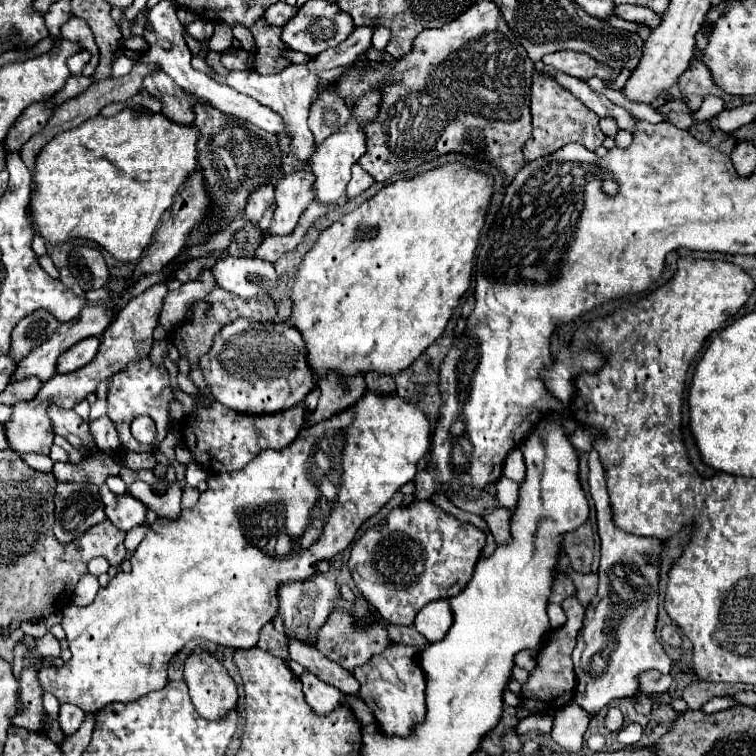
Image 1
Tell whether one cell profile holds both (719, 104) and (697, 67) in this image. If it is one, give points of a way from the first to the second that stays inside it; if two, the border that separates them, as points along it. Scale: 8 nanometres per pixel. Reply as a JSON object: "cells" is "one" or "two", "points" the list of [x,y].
{"cells":"two","points":[[692,114],[699,111],[705,96],[711,94],[720,97]]}

